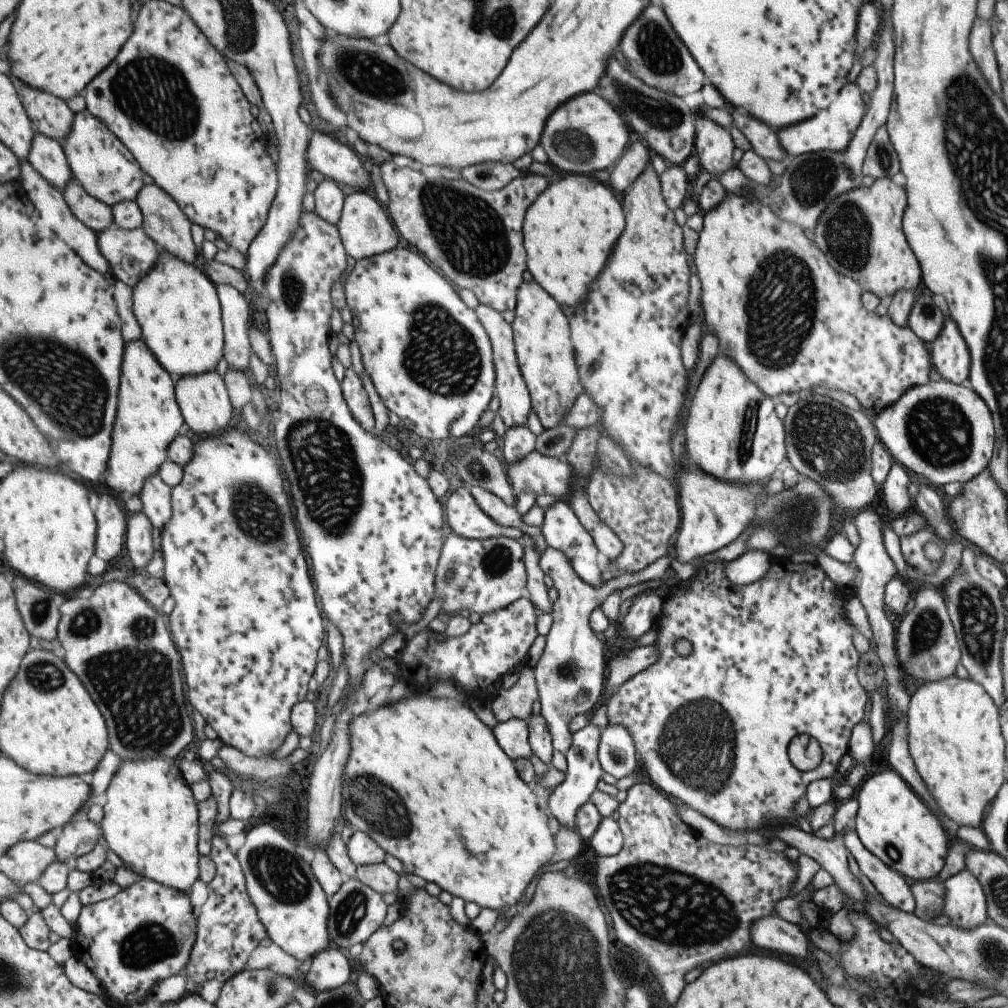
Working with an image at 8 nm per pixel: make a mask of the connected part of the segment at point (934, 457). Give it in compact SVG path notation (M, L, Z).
M930 381L911 386L903 390L901 397L895 402L885 406L877 415L873 414L871 419L876 438L889 452L891 460L901 464L913 478L921 478L925 483L931 482L935 486L944 486L951 482L965 483L975 478L985 468L993 452L995 432L991 412L972 390L951 382Z

